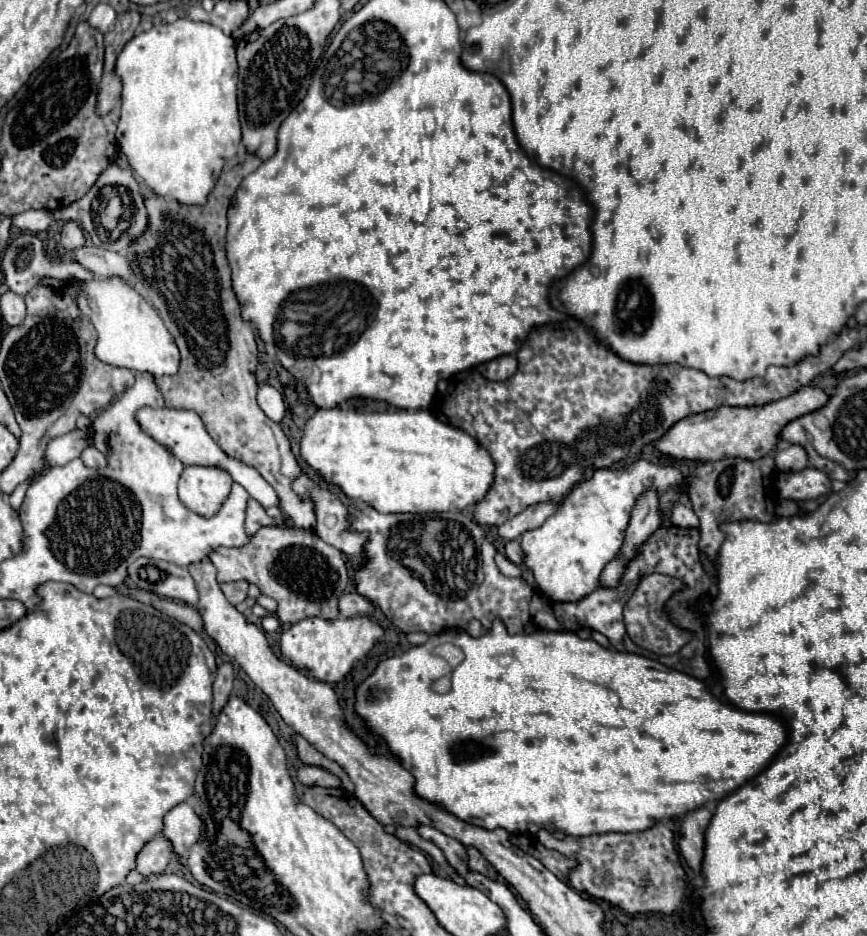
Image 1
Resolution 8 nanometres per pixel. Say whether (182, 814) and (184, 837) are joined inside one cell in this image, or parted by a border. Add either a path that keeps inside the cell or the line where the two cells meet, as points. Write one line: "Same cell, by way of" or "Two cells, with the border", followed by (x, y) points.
Same cell, by way of (176, 827)

